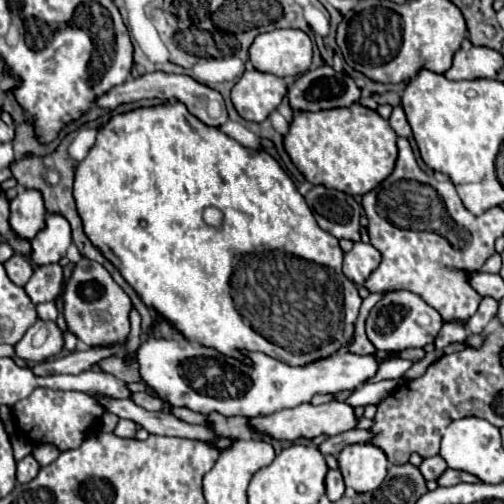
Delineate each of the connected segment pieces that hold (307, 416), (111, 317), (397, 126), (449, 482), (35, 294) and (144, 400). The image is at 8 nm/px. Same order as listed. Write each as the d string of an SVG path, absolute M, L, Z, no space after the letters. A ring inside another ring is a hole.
M325 402L319 406L313 404L299 404L295 408L287 408L287 410L279 410L271 416L259 416L259 418L251 418L251 424L255 428L261 430L261 434L265 436L273 436L277 440L297 440L297 438L315 438L315 436L335 436L341 432L347 432L351 428L355 428L359 422L359 418L355 416L353 406L345 404L345 402Z
M81 258L63 286L63 316L71 334L75 334L87 346L115 344L129 336L129 312L133 308L131 298L111 278L111 274L93 260Z
M401 106L393 108L393 114L391 114L391 118L389 118L389 124L391 124L391 128L395 130L395 134L397 134L397 136L411 138L411 126L409 126L409 122L407 122L405 112L403 112L403 108L401 108Z
M447 468L437 478L437 484L439 486L455 486L455 484L461 484L461 482L479 482L479 478L477 476L471 476L467 472L461 472L461 470L451 470L451 468Z
M47 264L35 268L31 280L25 284L25 292L35 304L53 302L61 292L61 284L63 284L63 268L59 264Z
M135 392L135 394L131 396L131 400L133 400L137 406L145 408L145 410L163 410L163 402L161 402L159 398L153 398L153 396L145 394L145 392Z

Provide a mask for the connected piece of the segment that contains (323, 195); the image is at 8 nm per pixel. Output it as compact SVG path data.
M313 186L307 194L305 194L307 206L311 208L317 224L333 234L335 238L347 238L353 242L359 242L359 218L361 218L361 204L345 194L345 192L337 192L337 190L329 190L325 186Z

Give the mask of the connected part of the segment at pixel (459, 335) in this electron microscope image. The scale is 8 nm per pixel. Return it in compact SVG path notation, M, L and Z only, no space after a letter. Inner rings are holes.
M445 324L435 338L435 348L441 350L453 342L463 342L467 338L467 330L461 324Z

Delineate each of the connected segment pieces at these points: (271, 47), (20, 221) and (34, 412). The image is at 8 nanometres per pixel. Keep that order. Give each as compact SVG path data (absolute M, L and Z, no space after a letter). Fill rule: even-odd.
M271 30L259 34L249 48L249 62L259 72L275 76L297 76L311 64L313 44L303 30Z
M25 188L11 200L9 226L17 238L31 242L41 230L45 230L47 208L39 190Z
M39 388L39 392L33 392L31 396L27 396L27 400L19 400L19 404L15 404L11 410L29 442L55 444L59 450L77 448L87 436L87 430L95 428L101 414L105 412L89 394L49 388Z

